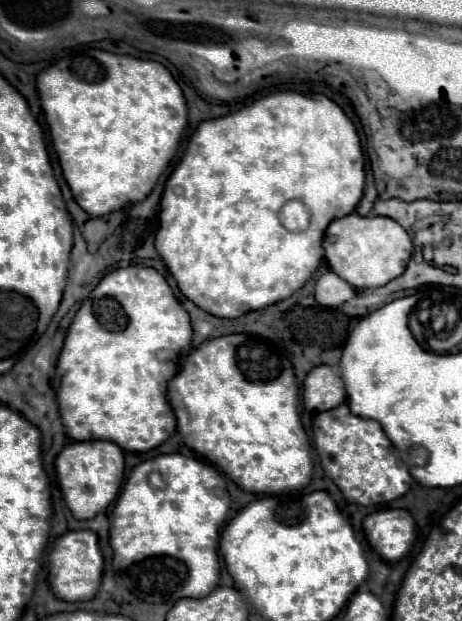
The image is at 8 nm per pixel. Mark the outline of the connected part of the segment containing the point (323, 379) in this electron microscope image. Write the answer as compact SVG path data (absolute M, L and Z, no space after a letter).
M330 366L312 368L304 380L304 406L308 410L324 412L346 402L346 390L342 378L334 374Z

